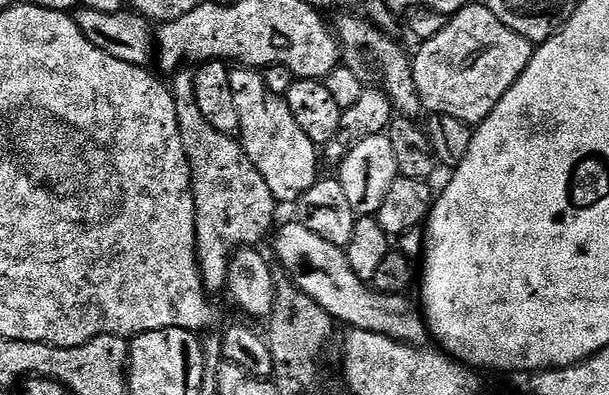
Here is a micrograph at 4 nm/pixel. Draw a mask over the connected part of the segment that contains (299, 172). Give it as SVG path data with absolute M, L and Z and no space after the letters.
M233 69L230 89L234 95L234 105L238 107L238 137L244 145L246 156L250 156L250 164L258 168L258 173L262 175L262 180L266 180L277 203L295 204L318 181L322 167L318 147L310 140L310 136L306 136L306 132L302 132L302 128L298 128L287 101L266 88L266 80L259 69Z

